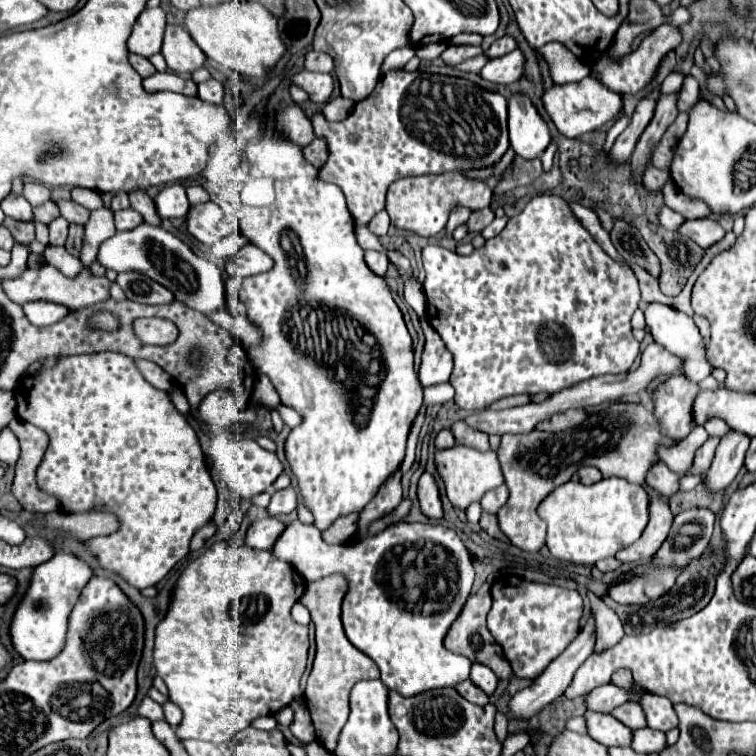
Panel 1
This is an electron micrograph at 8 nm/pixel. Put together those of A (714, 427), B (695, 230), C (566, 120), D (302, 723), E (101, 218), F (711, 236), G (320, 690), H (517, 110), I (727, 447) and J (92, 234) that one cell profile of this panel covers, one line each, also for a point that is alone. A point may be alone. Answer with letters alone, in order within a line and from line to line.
A
B F
C
D
E J
G
H
I

